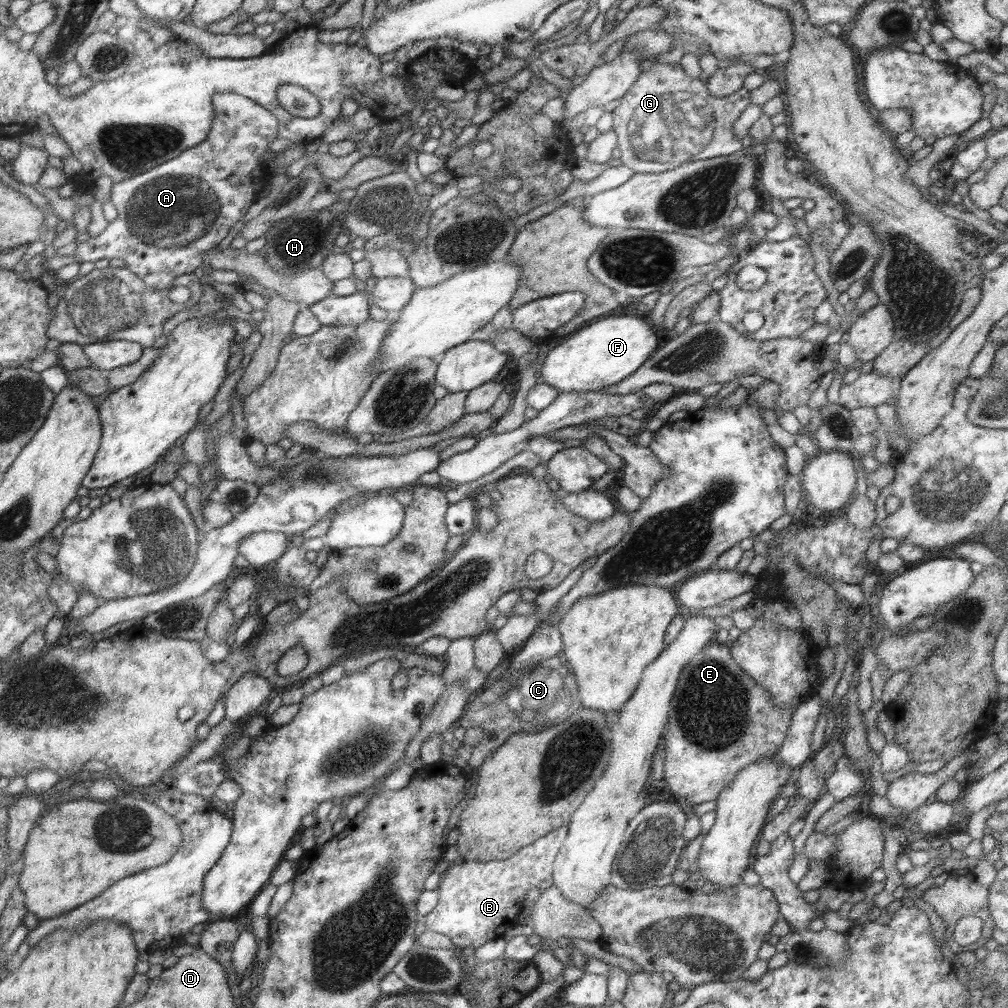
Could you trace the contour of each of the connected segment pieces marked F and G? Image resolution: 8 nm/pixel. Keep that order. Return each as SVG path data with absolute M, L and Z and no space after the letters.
M607 316L575 330L563 344L549 350L541 364L537 383L527 392L526 406L543 410L562 392L595 391L621 382L635 372L662 343L649 316Z
M654 62L649 70L640 71L635 82L620 98L619 105L611 111L612 129L617 138L616 147L620 150L621 163L633 174L661 174L685 162L742 152L746 141L733 136L731 126L747 106L749 91L744 87L723 98L713 97L707 90L706 82L698 77L689 77L679 63Z

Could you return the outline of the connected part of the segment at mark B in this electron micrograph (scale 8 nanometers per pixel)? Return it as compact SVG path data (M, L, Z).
M561 825L501 860L451 862L438 880L437 905L421 918L425 930L445 935L456 949L467 946L476 949L488 940L501 938L507 928L518 925L527 891L531 888L541 891L552 885L553 861L566 831L566 826Z

